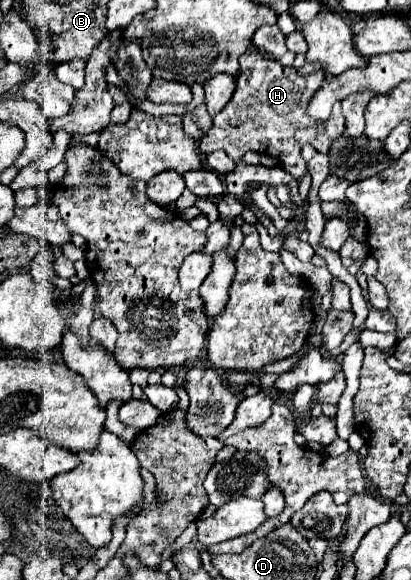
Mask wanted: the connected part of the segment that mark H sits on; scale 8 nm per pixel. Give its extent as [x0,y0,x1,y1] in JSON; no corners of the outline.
[197,53,345,179]

